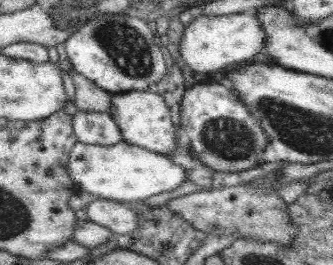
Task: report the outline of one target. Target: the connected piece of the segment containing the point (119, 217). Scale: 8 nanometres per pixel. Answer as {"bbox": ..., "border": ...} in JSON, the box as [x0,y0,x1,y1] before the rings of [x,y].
{"bbox":[84,199,138,234],"border":[[[95,199],[84,208],[88,221],[95,222],[113,234],[130,234],[137,229],[138,217],[130,206],[106,199]]]}

